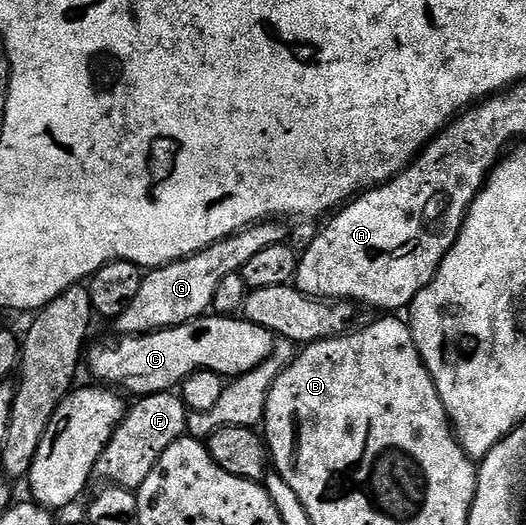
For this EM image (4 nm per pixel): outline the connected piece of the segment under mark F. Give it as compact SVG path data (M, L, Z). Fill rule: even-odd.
M172 391L146 395L133 403L136 404L127 408L124 419L114 429L106 449L102 449L94 475L108 485L138 489L158 465L162 453L166 453L174 441L185 438L190 412L179 394Z

